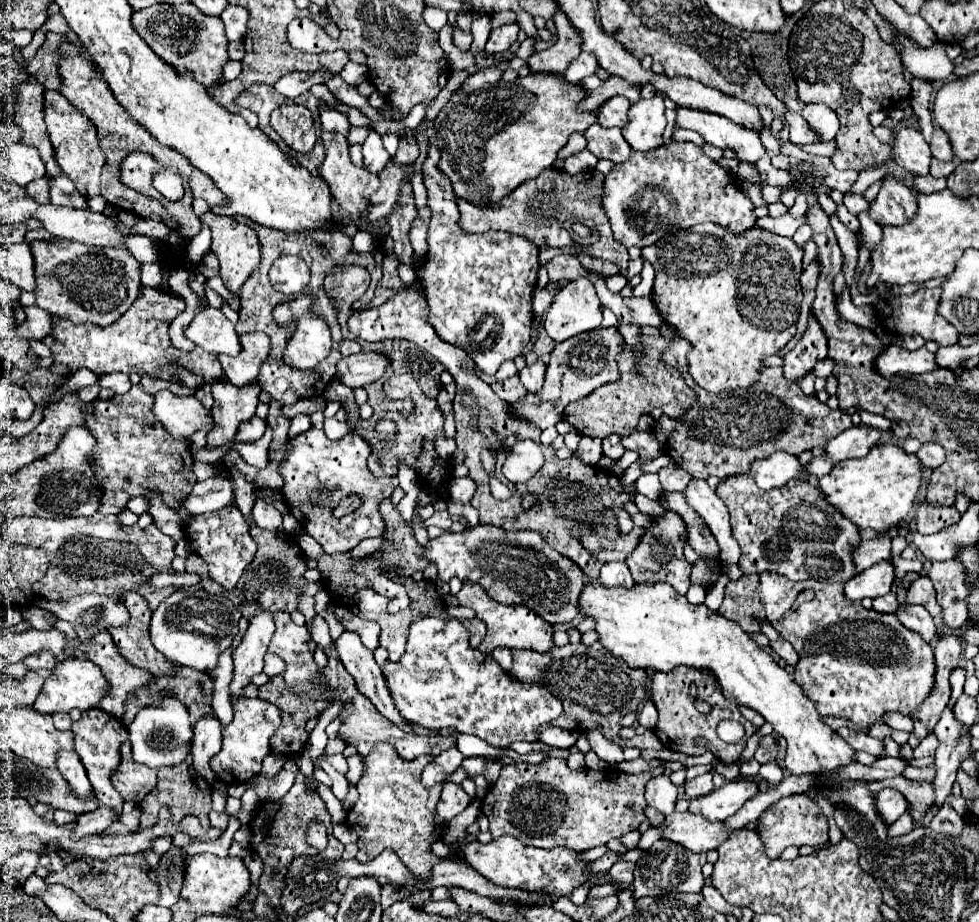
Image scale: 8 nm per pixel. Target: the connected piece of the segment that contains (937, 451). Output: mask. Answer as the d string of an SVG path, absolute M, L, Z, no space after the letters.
M927 441L917 451L917 457L921 459L923 467L939 467L945 461L945 449L937 441Z

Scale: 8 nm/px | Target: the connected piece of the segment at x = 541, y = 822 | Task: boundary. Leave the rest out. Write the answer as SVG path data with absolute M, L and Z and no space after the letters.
M547 757L539 765L511 763L501 767L499 779L489 787L483 799L483 813L491 823L491 833L495 839L499 835L513 835L515 839L531 847L543 847L543 849L569 847L575 851L587 851L591 847L609 843L611 839L623 837L625 833L639 827L639 823L645 819L645 807L647 807L643 799L645 785L649 779L657 775L663 775L663 767L653 769L649 773L627 775L609 767L601 771L593 771L593 769L571 771L563 759L553 759L553 757Z

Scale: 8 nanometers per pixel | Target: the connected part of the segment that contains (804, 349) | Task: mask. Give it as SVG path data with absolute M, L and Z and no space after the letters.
M809 313L809 323L797 345L783 357L785 365L785 377L787 379L801 379L807 375L817 361L827 357L827 337L823 333L823 327L819 327L819 321L815 315Z

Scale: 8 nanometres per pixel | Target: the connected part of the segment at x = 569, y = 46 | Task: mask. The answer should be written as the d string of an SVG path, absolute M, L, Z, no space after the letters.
M561 11L553 17L557 29L557 40L553 47L535 53L527 59L531 65L531 71L543 71L543 73L563 73L573 59L579 57L579 31L567 23L567 17Z

